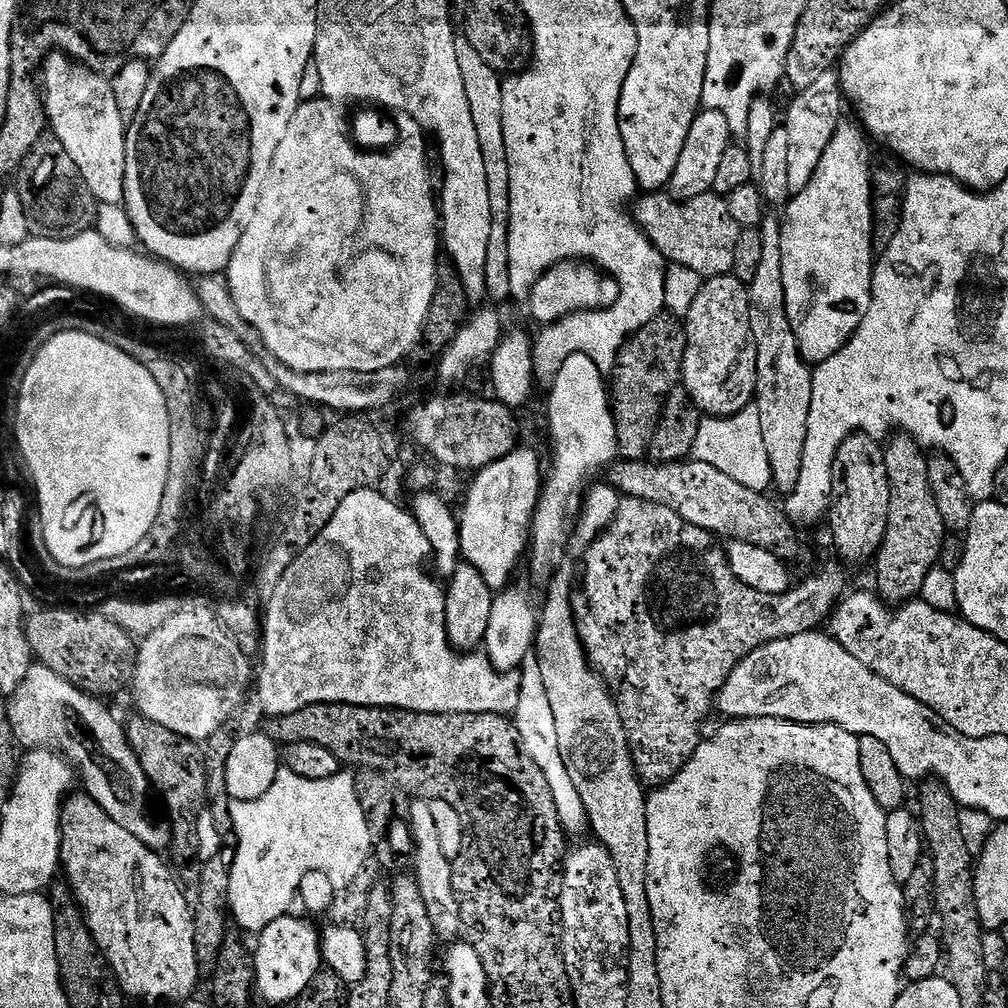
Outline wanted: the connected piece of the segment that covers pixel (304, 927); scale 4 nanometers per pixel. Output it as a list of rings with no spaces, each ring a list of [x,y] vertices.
[[[289,914],[258,933],[256,952],[254,948],[254,988],[259,999],[261,996],[268,1004],[280,1004],[283,1000],[296,1002],[322,970],[322,936],[311,924],[313,921],[308,920]]]

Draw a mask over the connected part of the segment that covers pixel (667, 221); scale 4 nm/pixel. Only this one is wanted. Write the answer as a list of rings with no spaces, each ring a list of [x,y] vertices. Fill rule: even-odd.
[[[711,191],[681,202],[668,194],[644,194],[635,201],[635,208],[636,225],[664,255],[665,261],[686,266],[705,278],[731,273],[734,266],[734,246],[738,246],[742,230],[731,217],[725,197]]]

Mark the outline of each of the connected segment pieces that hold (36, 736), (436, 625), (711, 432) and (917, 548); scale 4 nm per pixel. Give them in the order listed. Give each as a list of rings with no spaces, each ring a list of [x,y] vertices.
[[[39,662],[33,663],[30,674],[26,674],[26,682],[22,682],[22,686],[18,686],[18,690],[11,693],[10,699],[12,700],[8,704],[8,713],[6,713],[6,719],[9,726],[12,727],[13,734],[15,736],[15,743],[22,746],[25,744],[25,749],[28,750],[55,750],[63,754],[71,763],[74,765],[75,771],[84,779],[83,791],[87,795],[91,796],[94,802],[98,802],[98,806],[102,806],[102,810],[106,810],[106,814],[110,814],[110,818],[114,818],[114,822],[118,822],[118,826],[122,826],[122,830],[130,830],[130,834],[134,834],[134,838],[138,838],[138,842],[142,842],[148,848],[151,848],[153,852],[163,853],[165,851],[164,847],[167,844],[171,845],[173,843],[172,830],[167,823],[155,824],[152,821],[152,816],[148,813],[148,792],[150,796],[150,785],[148,782],[148,776],[142,770],[142,762],[138,762],[138,758],[134,754],[133,741],[128,741],[128,736],[124,733],[124,728],[122,725],[116,721],[116,716],[108,708],[103,708],[99,704],[99,699],[93,698],[85,689],[71,684],[66,678],[62,678],[58,674],[54,674],[54,670],[50,670],[45,664]]]
[[[363,488],[350,494],[350,498],[346,498],[346,502],[338,506],[338,514],[330,518],[326,530],[322,530],[318,538],[314,538],[310,546],[306,546],[306,550],[292,563],[290,570],[282,574],[282,582],[278,582],[278,586],[267,597],[268,609],[263,609],[262,612],[262,659],[259,661],[261,664],[258,664],[258,675],[254,680],[254,696],[256,692],[261,706],[264,707],[265,717],[294,714],[315,704],[353,704],[367,708],[401,708],[411,712],[498,714],[511,717],[518,706],[520,673],[498,671],[488,661],[488,657],[479,651],[465,654],[453,648],[446,634],[445,585],[431,571],[428,573],[424,569],[427,564],[429,567],[431,556],[430,542],[426,534],[422,534],[422,526],[409,509],[407,512],[406,509],[399,508],[390,497],[383,496],[376,488]]]
[[[755,406],[746,407],[733,416],[701,419],[694,456],[751,490],[767,493],[773,487],[770,458],[766,454],[766,442],[762,442],[762,418],[758,418]]]
[[[903,434],[893,435],[887,443],[883,445],[883,450],[886,474],[890,478],[890,518],[886,538],[874,557],[874,588],[889,605],[896,606],[919,597],[926,574],[939,565],[946,529],[942,514],[938,514],[938,502],[934,502],[925,449],[912,436]]]

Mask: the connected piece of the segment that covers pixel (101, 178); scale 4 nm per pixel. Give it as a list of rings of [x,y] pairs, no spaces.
[[[53,54],[38,72],[44,118],[51,135],[66,148],[99,204],[123,205],[126,182],[126,121],[114,99],[109,77],[85,68],[70,56]]]

